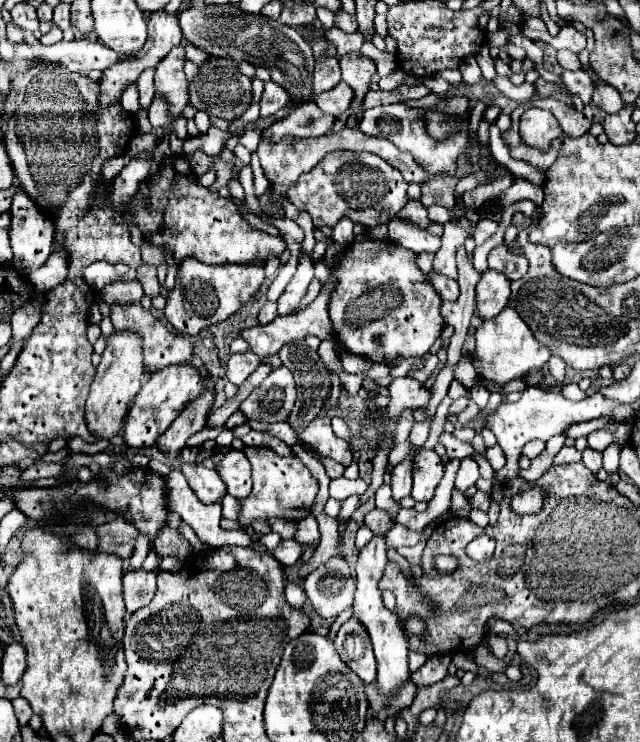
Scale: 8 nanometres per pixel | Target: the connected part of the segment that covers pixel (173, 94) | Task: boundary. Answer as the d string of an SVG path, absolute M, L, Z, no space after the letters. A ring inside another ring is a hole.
M174 47L160 63L158 63L158 85L156 91L168 91L168 117L178 119L188 103L188 81L184 75L184 47Z

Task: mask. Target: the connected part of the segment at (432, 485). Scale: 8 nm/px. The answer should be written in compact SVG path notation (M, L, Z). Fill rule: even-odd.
M424 449L416 455L414 465L414 501L430 501L444 477L444 463L436 451Z

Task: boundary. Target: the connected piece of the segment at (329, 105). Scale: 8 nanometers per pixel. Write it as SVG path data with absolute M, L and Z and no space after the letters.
M340 81L334 89L316 95L314 103L316 103L324 113L332 113L332 115L340 117L342 113L348 111L352 97L354 97L354 91L352 91L346 83Z

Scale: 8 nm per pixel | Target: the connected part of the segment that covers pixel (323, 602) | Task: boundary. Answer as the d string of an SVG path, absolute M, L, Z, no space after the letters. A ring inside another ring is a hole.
M332 557L304 579L304 591L322 617L340 615L354 603L354 579L344 557Z

